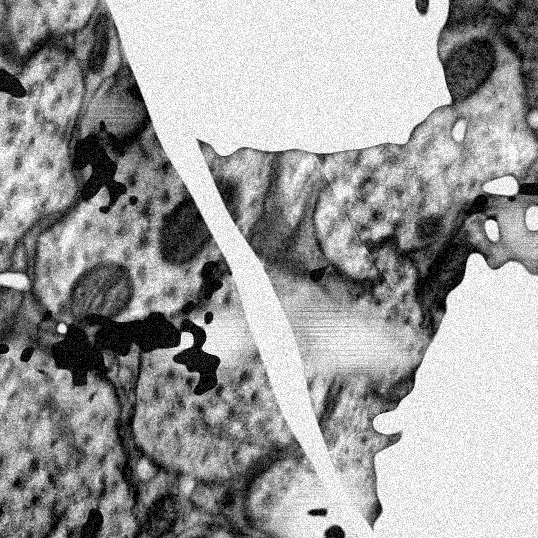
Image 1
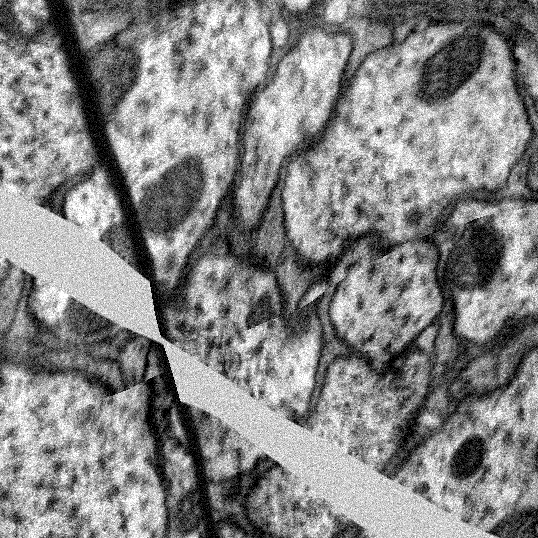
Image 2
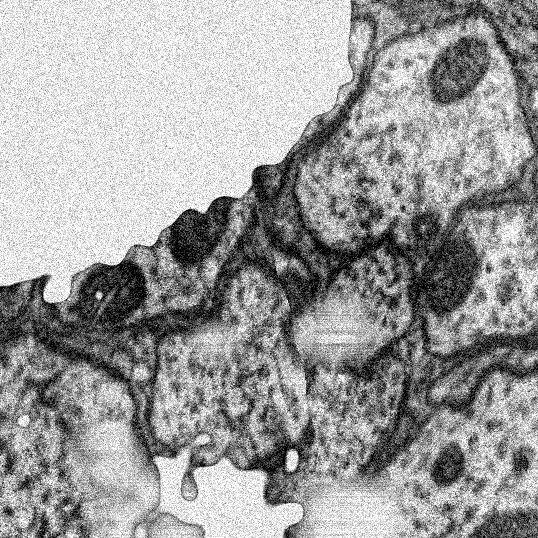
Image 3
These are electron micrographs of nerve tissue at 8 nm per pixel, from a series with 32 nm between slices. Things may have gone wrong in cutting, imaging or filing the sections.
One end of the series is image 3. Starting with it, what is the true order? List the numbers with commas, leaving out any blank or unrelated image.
3, 1, 2

